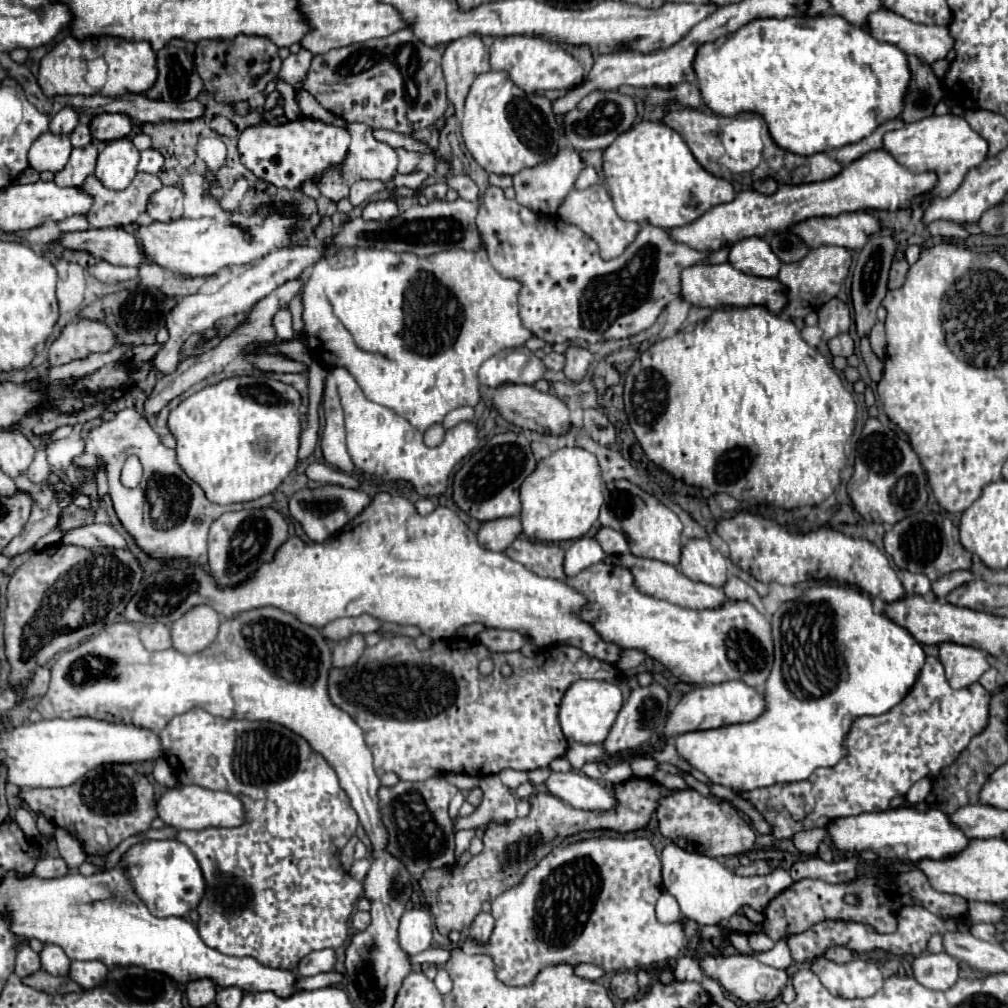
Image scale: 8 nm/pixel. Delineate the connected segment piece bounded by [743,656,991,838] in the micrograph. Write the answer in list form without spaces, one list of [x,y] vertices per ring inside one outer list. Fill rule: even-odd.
[[[927,656],[917,682],[901,704],[881,716],[861,716],[851,724],[843,742],[847,754],[835,766],[819,768],[801,782],[743,792],[743,798],[753,802],[775,826],[775,838],[791,838],[801,830],[827,826],[845,816],[883,812],[895,796],[905,796],[917,780],[935,778],[945,766],[953,764],[969,740],[985,730],[989,722],[989,700],[991,692],[981,684],[953,690],[945,678],[943,664]]]

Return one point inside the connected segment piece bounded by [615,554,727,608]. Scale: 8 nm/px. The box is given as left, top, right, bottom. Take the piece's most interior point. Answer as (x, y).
(654, 578)

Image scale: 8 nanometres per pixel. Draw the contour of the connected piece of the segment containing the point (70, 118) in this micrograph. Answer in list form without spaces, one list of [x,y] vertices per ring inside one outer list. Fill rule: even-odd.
[[[61,108],[53,118],[51,118],[51,124],[49,124],[49,130],[53,134],[71,134],[73,128],[77,126],[79,118],[77,118],[77,112],[73,108]]]

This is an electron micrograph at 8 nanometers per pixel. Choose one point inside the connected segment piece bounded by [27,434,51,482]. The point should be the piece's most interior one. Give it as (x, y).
(38, 471)

